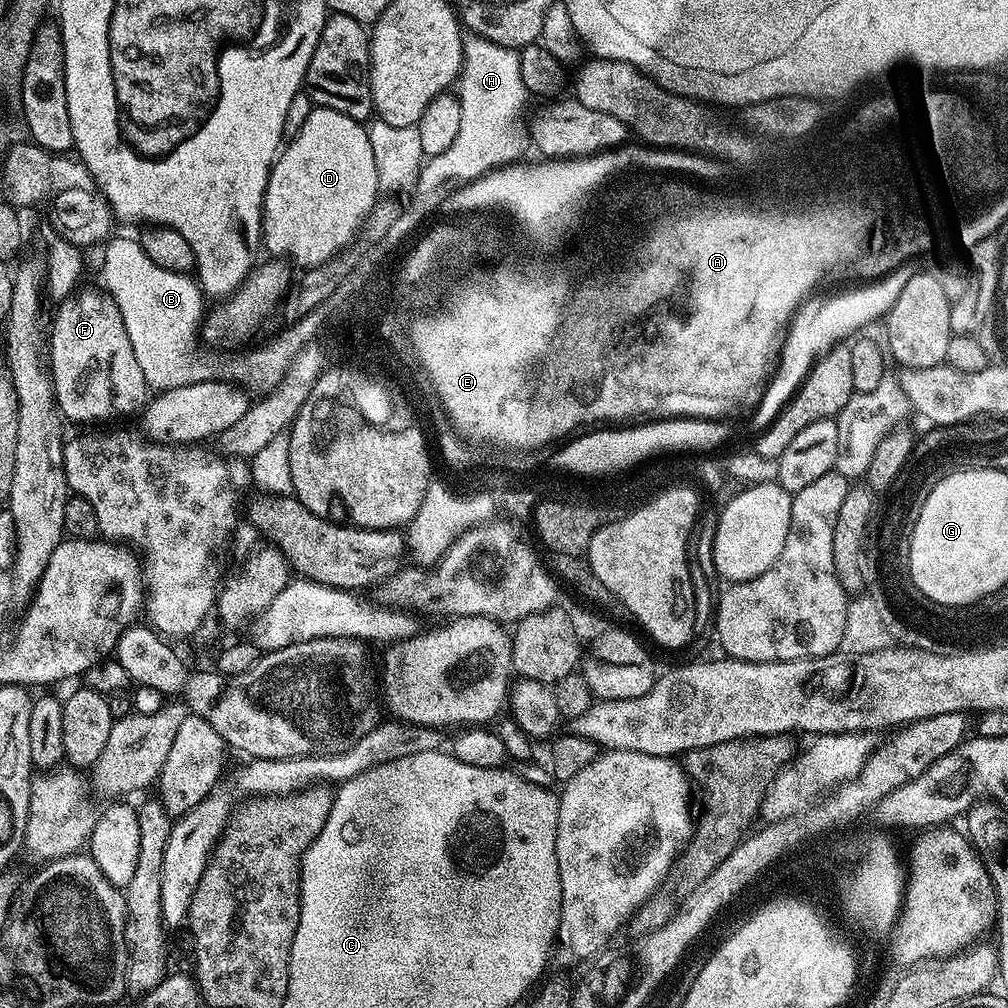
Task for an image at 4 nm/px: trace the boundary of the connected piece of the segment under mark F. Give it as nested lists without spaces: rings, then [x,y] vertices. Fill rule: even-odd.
[[[111,298],[61,301],[48,334],[48,365],[57,409],[68,421],[98,422],[145,407],[150,392],[133,348],[134,340]]]

